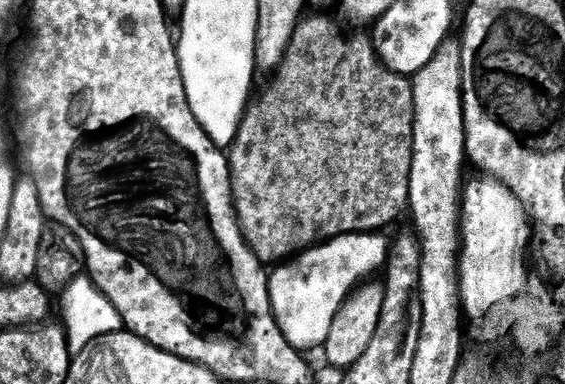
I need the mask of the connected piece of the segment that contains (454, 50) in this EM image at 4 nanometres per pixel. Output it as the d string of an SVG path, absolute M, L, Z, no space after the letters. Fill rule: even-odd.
M447 40L440 47L436 55L413 78L413 104L415 105L415 127L413 128L413 168L409 176L409 212L415 216L415 224L419 228L423 253L423 269L421 286L426 290L460 290L459 265L461 263L461 203L465 193L465 177L463 178L463 164L468 161L466 152L466 128L463 119L463 74L462 74L462 45L458 41Z

